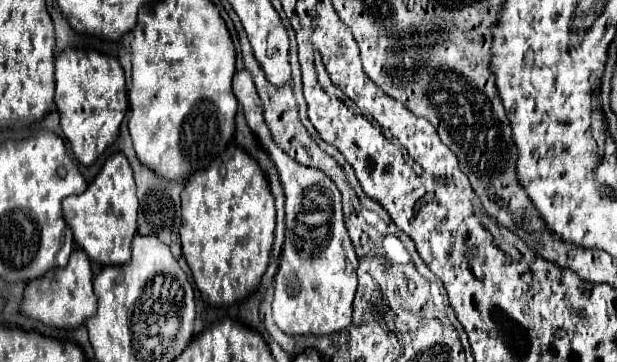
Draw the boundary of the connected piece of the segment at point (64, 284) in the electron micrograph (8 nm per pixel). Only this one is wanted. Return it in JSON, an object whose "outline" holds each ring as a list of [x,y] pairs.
{"outline":[[[73,250],[69,264],[59,270],[49,270],[43,278],[29,282],[25,288],[25,298],[21,304],[21,312],[31,320],[39,320],[47,326],[57,328],[77,328],[81,326],[91,314],[95,314],[95,294],[93,294],[93,272],[91,262],[83,250]]]}

